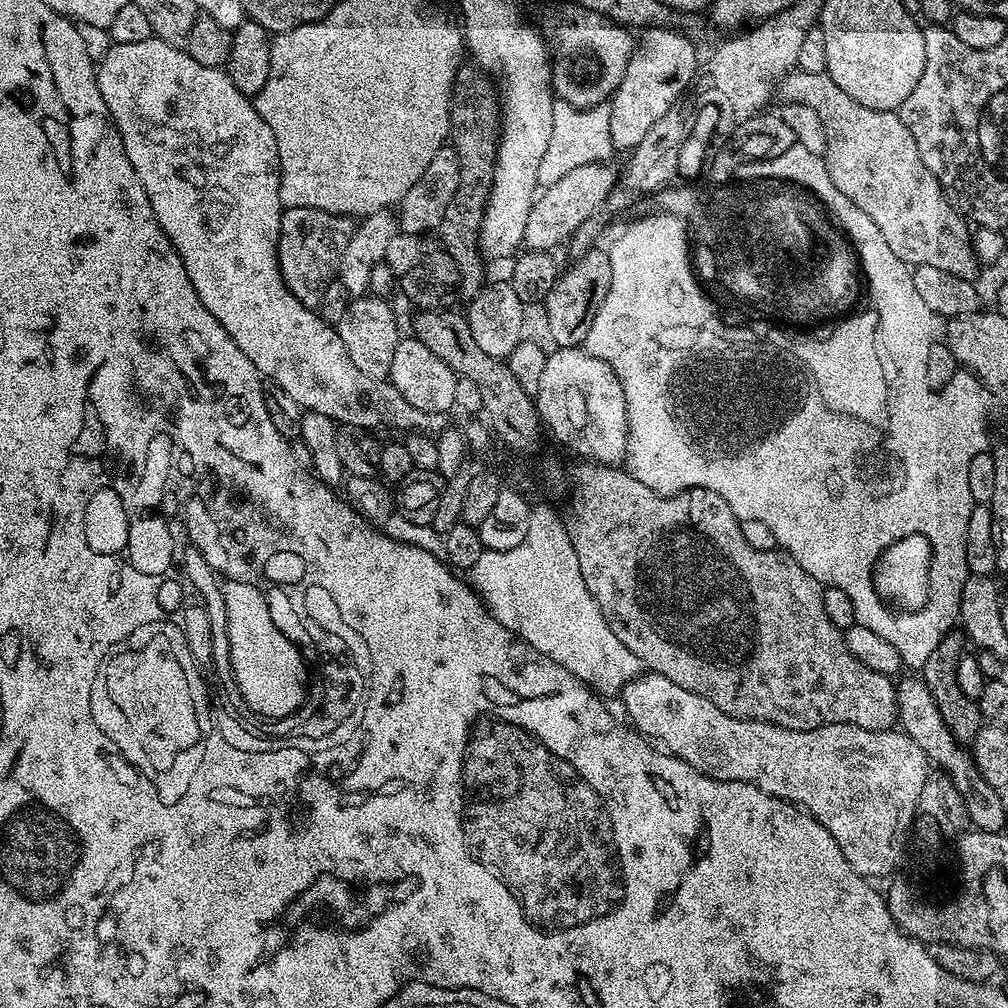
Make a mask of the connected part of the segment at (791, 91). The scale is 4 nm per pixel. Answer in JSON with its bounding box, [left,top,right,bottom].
[778,70,982,281]

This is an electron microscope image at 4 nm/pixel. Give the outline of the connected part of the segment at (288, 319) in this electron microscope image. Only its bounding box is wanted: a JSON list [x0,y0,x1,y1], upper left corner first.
[96,38,450,434]

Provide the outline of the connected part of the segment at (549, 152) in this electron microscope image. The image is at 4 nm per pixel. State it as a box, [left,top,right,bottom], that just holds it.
[538,99,613,186]

